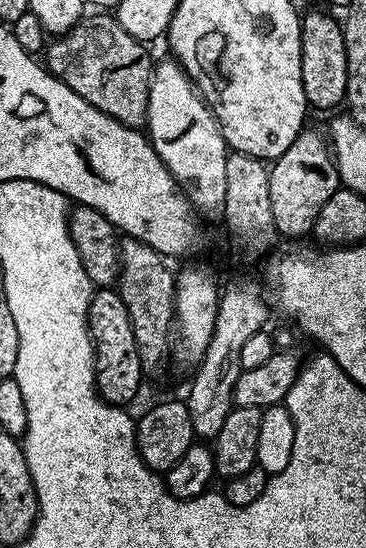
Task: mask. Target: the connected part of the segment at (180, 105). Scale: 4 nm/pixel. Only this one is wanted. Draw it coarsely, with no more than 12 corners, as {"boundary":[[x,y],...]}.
{"boundary":[[179,63],[150,76],[146,134],[201,216],[226,201],[228,142]]}

